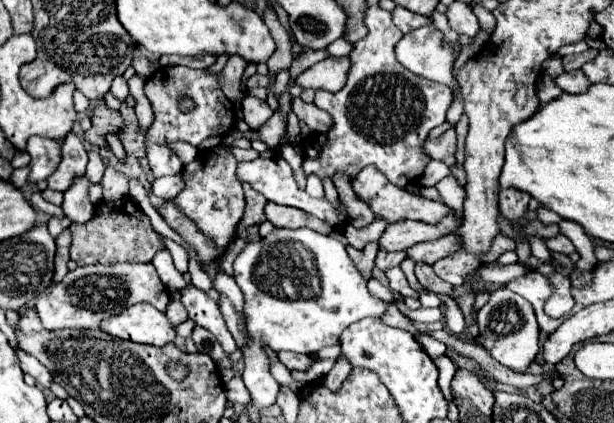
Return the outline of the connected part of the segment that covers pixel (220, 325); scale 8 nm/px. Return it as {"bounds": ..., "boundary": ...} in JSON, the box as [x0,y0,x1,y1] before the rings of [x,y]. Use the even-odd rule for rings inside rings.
{"bounds":[181,286,237,354],"boundary":[[[195,286],[181,290],[181,300],[189,312],[189,318],[195,320],[197,326],[203,326],[205,330],[209,330],[227,354],[233,354],[237,350],[237,344],[233,336],[229,334],[225,320],[221,318],[221,312],[217,310],[215,300],[211,300],[203,290]]]}

